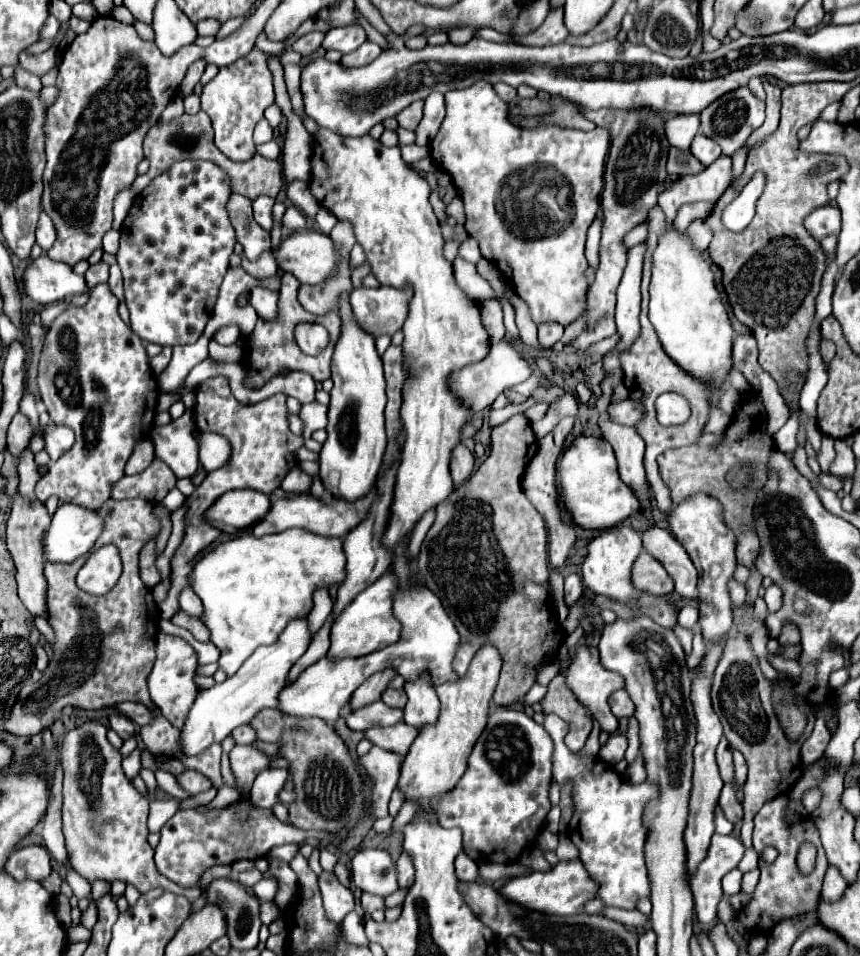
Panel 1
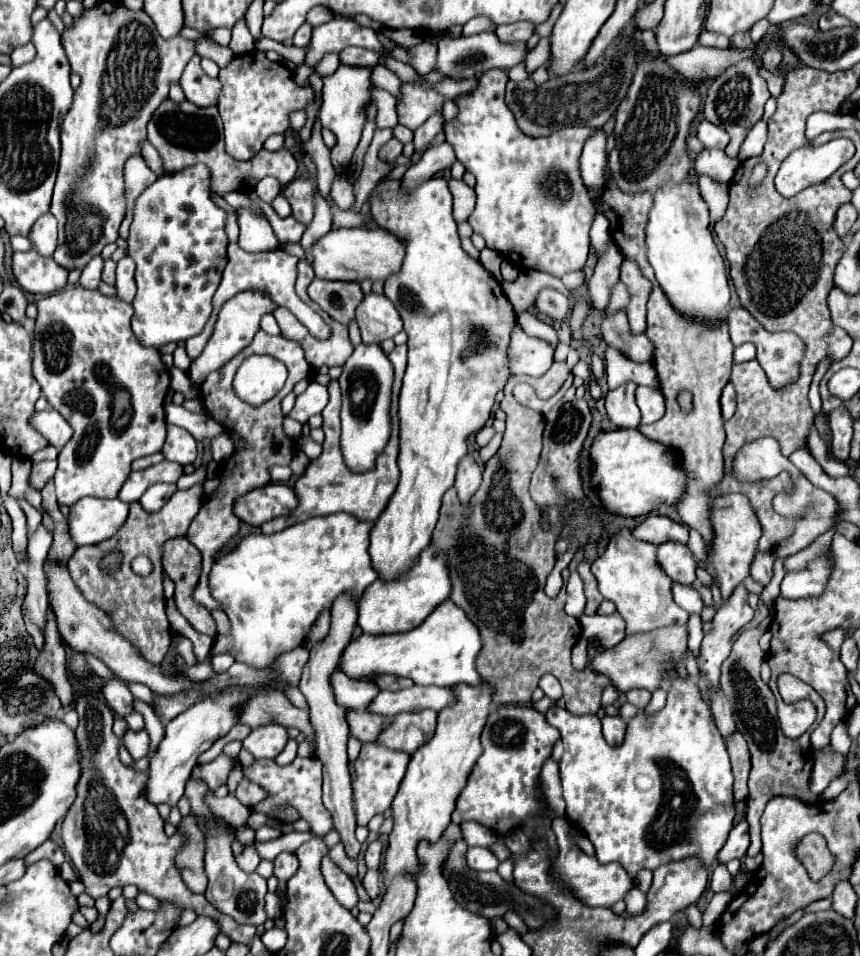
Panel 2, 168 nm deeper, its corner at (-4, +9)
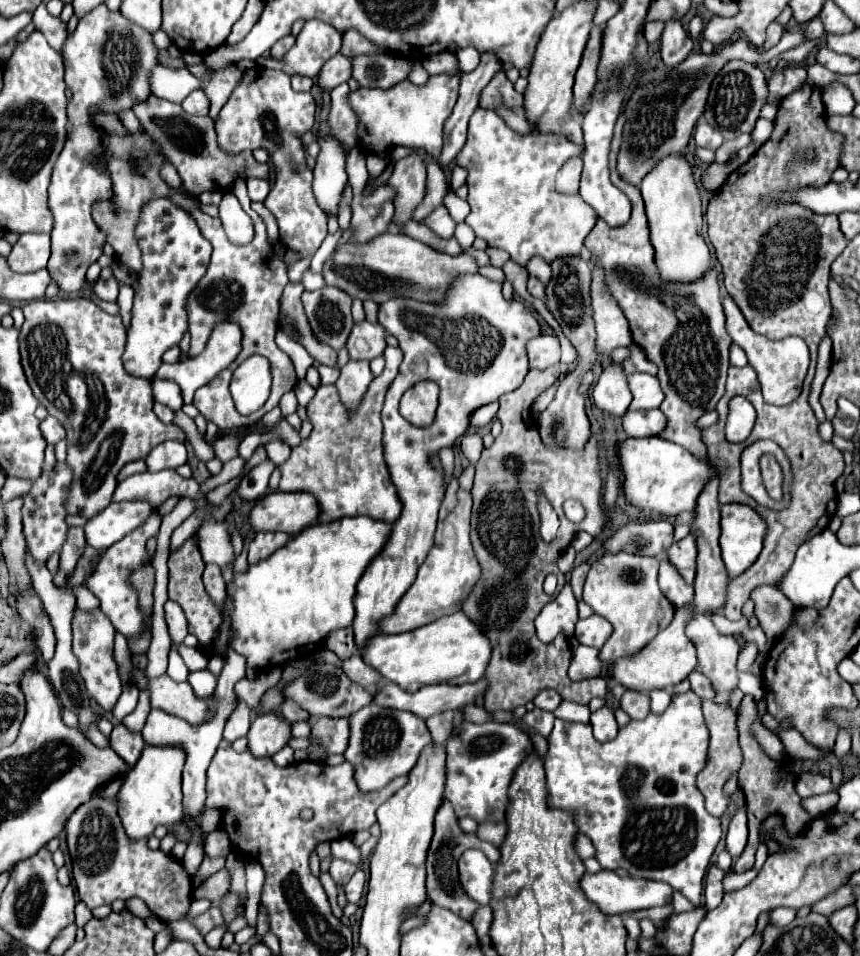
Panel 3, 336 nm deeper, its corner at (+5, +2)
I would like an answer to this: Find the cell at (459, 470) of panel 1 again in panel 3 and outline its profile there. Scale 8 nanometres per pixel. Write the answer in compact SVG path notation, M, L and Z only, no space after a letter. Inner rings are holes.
M459 489L457 497L459 497L459 505L449 513L445 521L439 521L437 525L435 545L429 551L425 563L419 567L415 583L399 601L395 613L383 619L381 623L383 633L413 631L417 627L433 623L443 615L457 613L461 609L461 603L469 597L469 591L473 591L477 579L481 579L481 565L473 553L471 539L469 539L469 529L471 529L469 519L471 519L471 505L473 505L471 493L465 493Z

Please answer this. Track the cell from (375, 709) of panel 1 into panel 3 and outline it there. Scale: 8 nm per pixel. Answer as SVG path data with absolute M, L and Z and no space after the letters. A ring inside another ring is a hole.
M487 679L467 685L425 685L417 691L405 691L395 683L385 683L383 689L375 695L375 703L381 707L411 711L421 719L429 719L431 715L475 703L475 695L483 695L487 687Z

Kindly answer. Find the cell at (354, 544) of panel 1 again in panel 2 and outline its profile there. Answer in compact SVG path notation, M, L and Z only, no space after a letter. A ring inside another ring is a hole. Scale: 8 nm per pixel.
M338 596L334 600L332 608L332 622L330 622L330 632L324 640L316 642L310 650L310 658L302 668L302 678L300 678L300 692L306 696L308 706L310 706L310 722L314 726L316 734L316 758L322 762L322 772L324 772L324 806L332 814L334 830L340 834L342 844L346 846L346 854L350 858L356 858L360 852L360 842L354 838L354 828L356 828L356 816L354 816L354 798L352 798L352 784L350 784L350 774L348 774L348 758L346 758L346 742L348 742L348 724L346 724L346 708L338 706L334 700L330 676L336 670L338 656L342 654L344 646L352 640L354 628L356 628L356 600L350 600L350 596Z

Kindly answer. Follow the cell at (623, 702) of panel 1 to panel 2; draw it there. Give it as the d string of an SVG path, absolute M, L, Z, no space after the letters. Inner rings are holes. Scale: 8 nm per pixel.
M630 690L630 692L626 692L626 700L630 704L634 704L636 708L640 708L640 710L646 708L650 698L652 698L652 694L648 690Z

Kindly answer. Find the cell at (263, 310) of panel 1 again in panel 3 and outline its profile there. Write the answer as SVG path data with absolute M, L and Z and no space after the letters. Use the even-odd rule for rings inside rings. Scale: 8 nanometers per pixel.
M225 321L225 323L219 323L215 327L215 335L211 335L211 339L209 339L209 343L207 343L207 347L205 347L205 351L201 355L187 357L185 361L177 361L177 363L163 363L159 367L159 371L157 371L157 377L171 379L171 381L179 383L179 387L183 391L183 401L191 403L193 401L193 393L199 387L207 385L221 369L225 369L239 355L239 351L241 351L241 329L235 323Z

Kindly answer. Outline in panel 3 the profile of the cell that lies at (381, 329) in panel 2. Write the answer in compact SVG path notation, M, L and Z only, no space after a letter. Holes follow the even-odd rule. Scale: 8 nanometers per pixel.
M369 321L355 323L347 341L351 361L373 361L375 357L383 355L385 347L385 329L379 323L373 325Z

